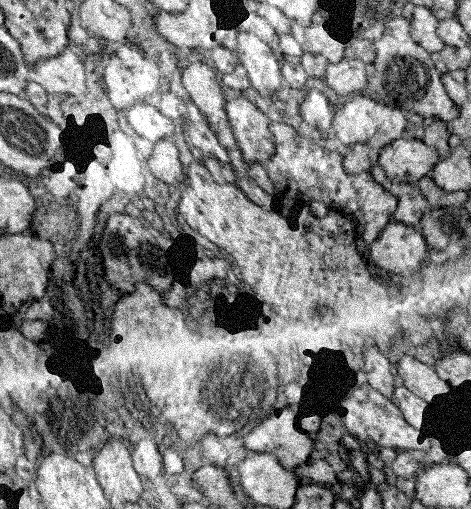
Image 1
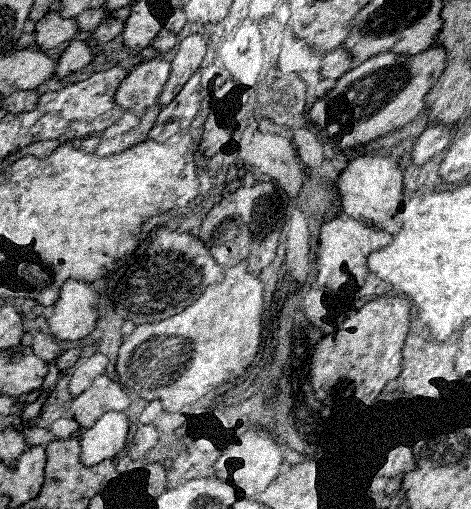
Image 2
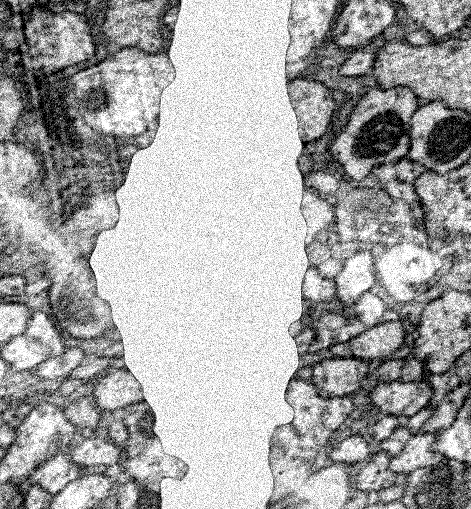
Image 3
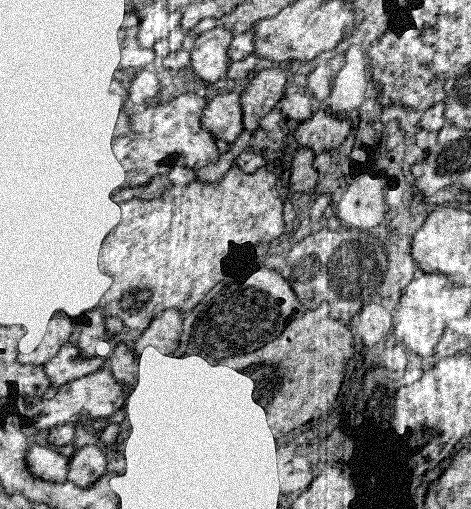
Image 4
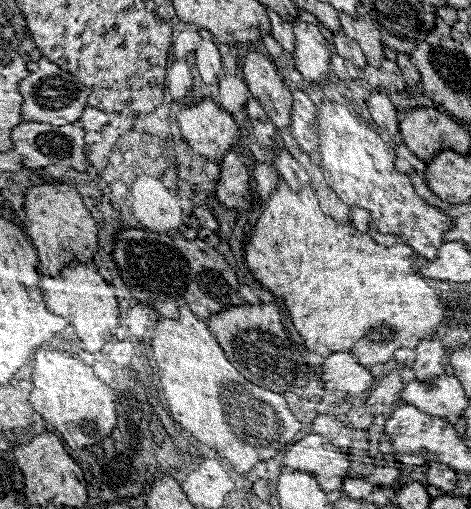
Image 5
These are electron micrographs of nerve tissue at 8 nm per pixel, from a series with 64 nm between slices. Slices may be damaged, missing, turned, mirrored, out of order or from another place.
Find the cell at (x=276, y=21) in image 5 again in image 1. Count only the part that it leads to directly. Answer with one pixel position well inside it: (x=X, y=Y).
(x=225, y=60)

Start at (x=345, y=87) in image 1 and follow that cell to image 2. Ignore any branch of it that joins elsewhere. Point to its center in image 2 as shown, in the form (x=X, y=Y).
(x=50, y=31)

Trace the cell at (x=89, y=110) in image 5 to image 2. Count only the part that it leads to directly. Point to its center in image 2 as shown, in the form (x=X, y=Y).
(x=335, y=67)

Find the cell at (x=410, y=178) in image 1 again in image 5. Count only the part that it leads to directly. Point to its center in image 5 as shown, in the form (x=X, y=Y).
(x=452, y=177)

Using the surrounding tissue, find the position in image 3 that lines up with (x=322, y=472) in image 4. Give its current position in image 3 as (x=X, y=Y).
(x=33, y=180)

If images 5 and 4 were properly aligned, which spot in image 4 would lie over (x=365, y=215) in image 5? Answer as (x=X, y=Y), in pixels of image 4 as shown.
(x=175, y=174)

